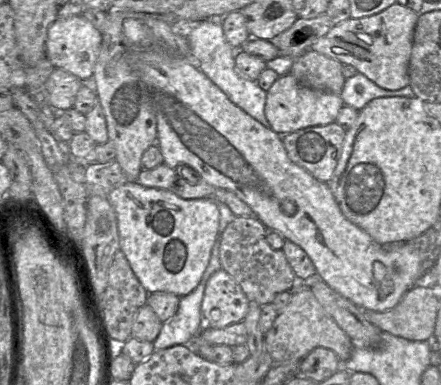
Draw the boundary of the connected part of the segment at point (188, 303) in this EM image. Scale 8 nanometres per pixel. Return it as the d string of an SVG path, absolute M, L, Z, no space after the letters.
M217 233L208 266L200 283L189 294L180 298L176 313L162 323L161 330L153 341L155 351L178 344L186 344L204 327L205 319L201 313L201 303L208 279L214 272L222 268L219 257L221 235L222 233Z

